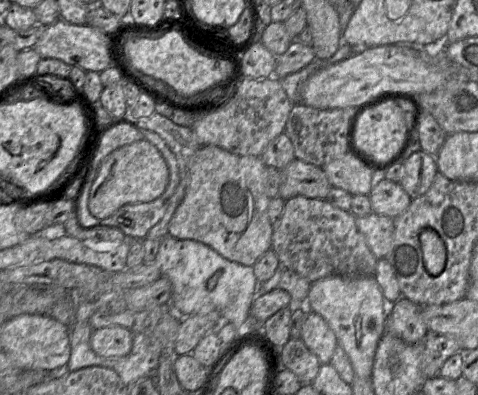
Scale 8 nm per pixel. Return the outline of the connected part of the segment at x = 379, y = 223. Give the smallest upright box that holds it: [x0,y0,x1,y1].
[356,213,394,259]

